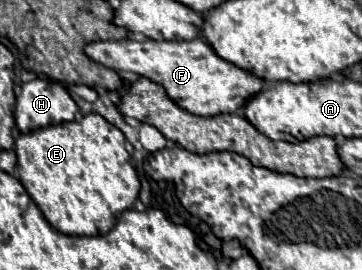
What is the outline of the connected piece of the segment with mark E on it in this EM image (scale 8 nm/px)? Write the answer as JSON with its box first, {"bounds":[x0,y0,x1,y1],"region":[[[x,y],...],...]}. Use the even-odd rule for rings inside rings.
{"bounds":[16,114,140,234],"region":[[[100,114],[22,134],[16,140],[20,182],[44,218],[62,234],[108,234],[120,214],[134,206],[140,192],[140,180],[124,142],[124,134]]]}

